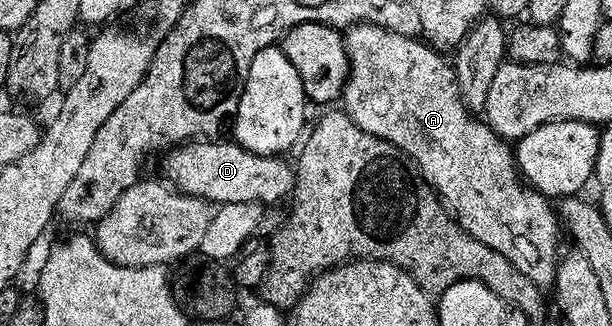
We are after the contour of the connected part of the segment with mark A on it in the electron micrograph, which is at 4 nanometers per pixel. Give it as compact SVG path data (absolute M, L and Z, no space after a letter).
M356 24L345 33L345 38L348 57L344 93L346 115L356 122L356 126L360 126L360 130L396 146L410 157L459 226L472 234L476 242L484 242L484 246L496 250L496 254L504 254L504 258L508 258L508 262L512 262L524 278L532 278L538 288L553 289L560 259L559 213L547 197L541 196L522 179L515 149L495 134L489 124L475 118L465 108L451 61L446 61L447 57L429 43L387 27Z

